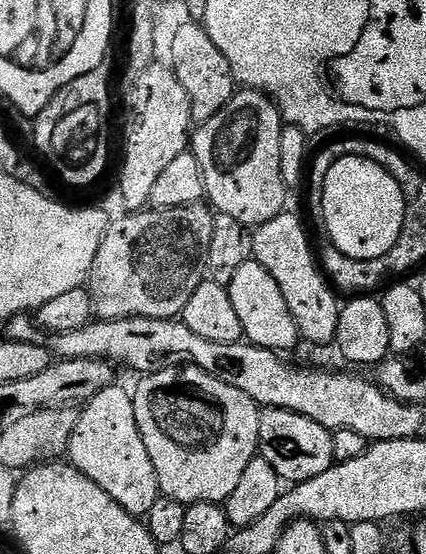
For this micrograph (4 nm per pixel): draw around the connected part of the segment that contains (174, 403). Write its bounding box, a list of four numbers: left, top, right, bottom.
[133,364,260,506]

